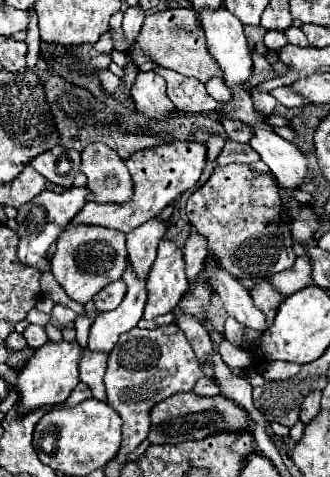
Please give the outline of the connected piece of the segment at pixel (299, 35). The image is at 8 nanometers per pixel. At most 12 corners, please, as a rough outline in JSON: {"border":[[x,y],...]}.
{"border":[[290,26],[284,31],[287,42],[299,46],[310,46],[305,34]]}

